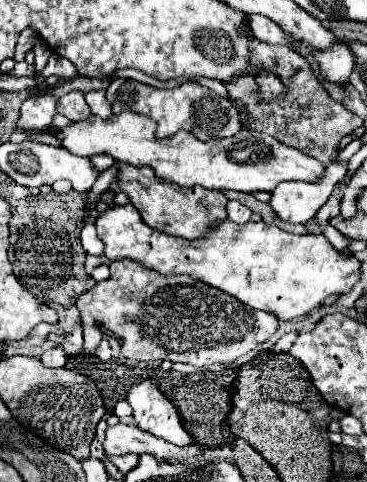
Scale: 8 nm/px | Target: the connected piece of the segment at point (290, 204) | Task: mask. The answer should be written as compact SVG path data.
M332 162L330 168L326 168L326 174L316 182L282 182L274 188L270 206L280 220L304 224L314 218L322 204L326 204L334 186L346 176L346 170L346 164Z

